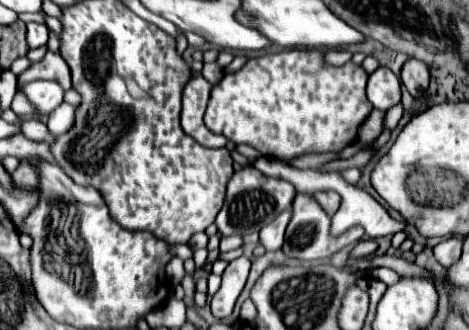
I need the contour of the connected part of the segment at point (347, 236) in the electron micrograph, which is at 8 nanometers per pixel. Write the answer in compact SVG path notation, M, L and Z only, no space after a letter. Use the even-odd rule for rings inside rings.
M295 195L293 201L293 219L289 221L287 235L285 235L285 245L283 251L287 257L303 259L303 261L315 261L315 259L327 259L345 245L355 245L363 237L363 229L355 227L343 233L343 237L331 237L329 233L329 215L323 211L323 207L311 197L311 195Z

